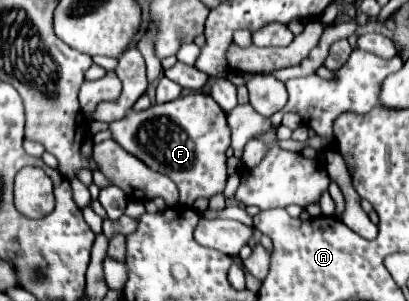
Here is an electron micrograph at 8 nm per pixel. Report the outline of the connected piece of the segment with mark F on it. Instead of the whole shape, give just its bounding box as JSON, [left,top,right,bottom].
[110,92,230,206]

